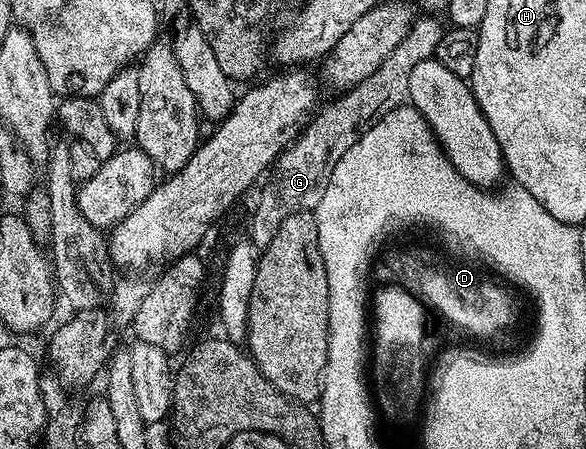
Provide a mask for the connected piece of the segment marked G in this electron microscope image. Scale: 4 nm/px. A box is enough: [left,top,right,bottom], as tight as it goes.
[248,18,444,248]

